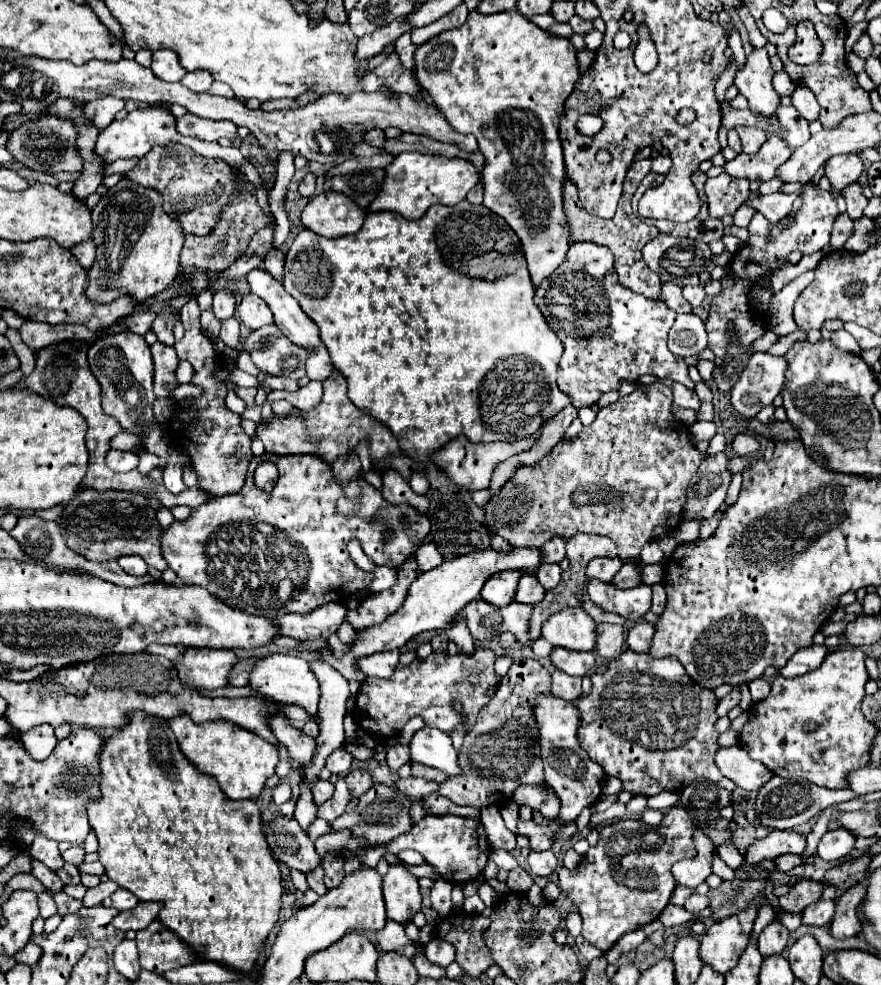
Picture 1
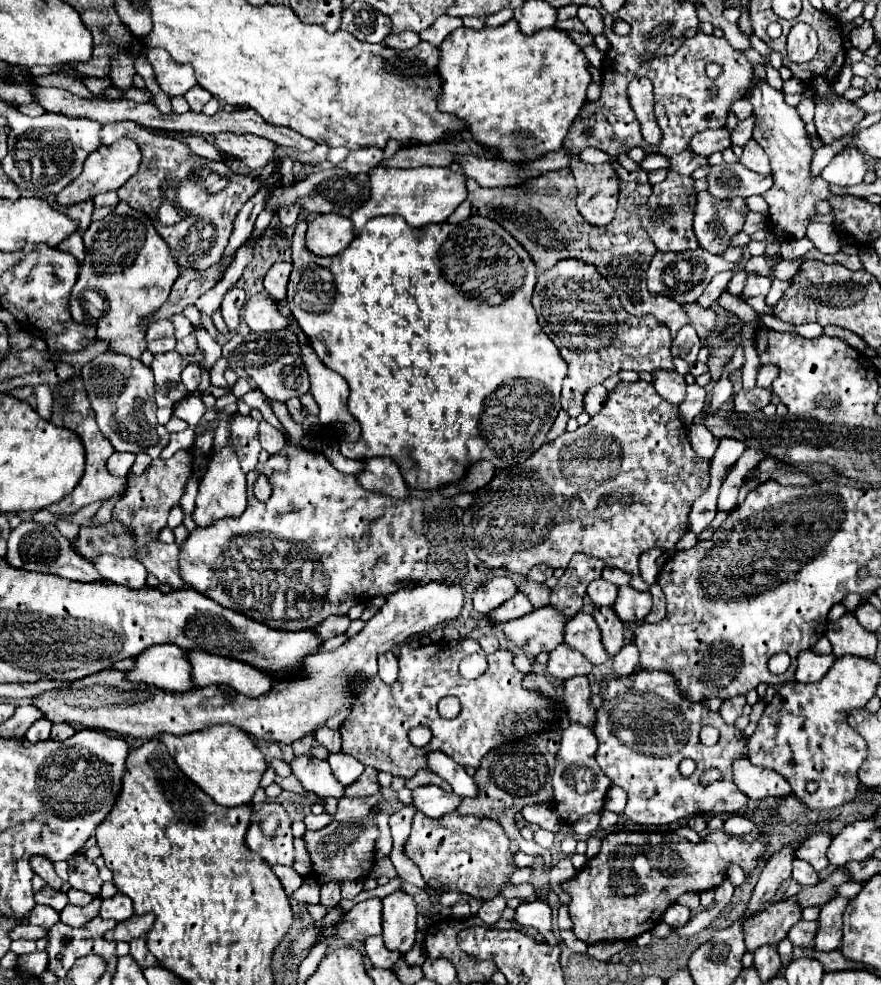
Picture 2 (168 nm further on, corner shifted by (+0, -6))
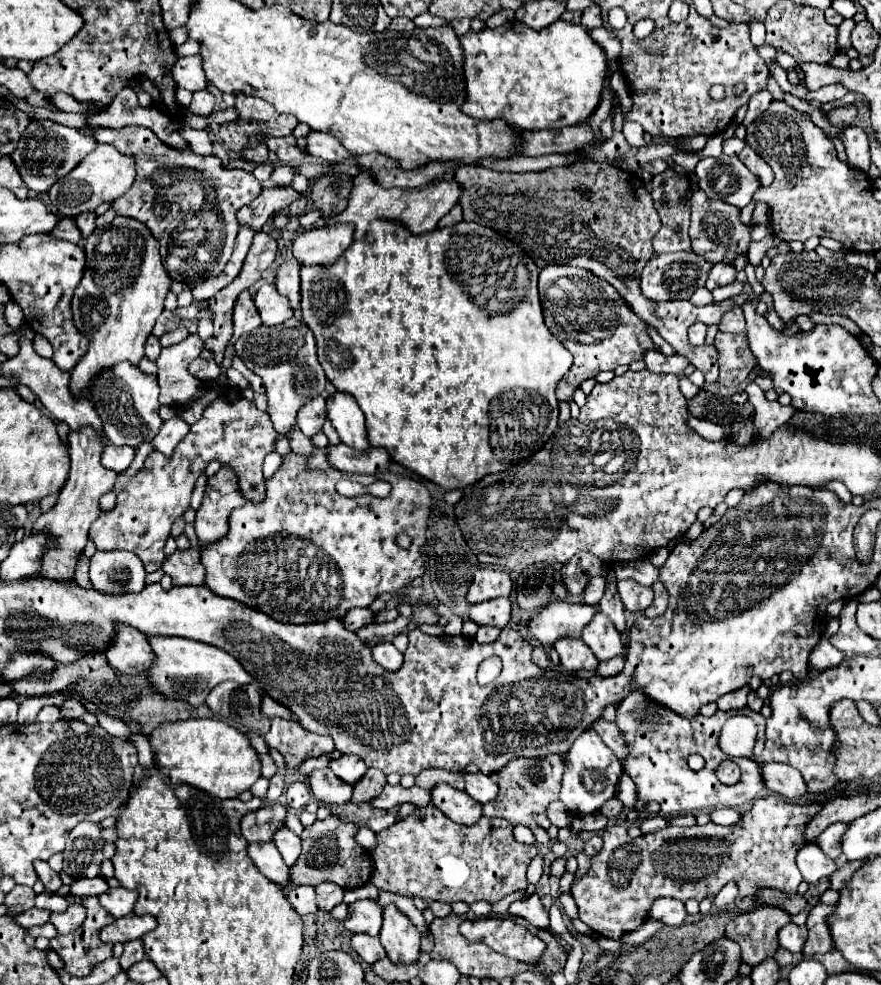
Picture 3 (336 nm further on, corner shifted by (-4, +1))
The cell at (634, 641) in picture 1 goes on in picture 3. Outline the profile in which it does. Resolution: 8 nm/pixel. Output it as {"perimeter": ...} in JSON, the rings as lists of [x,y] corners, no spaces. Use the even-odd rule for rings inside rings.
{"perimeter":[[[615,657],[615,659],[609,659],[609,661],[601,661],[601,663],[597,665],[597,671],[595,671],[595,673],[601,675],[601,677],[617,675],[617,673],[621,673],[623,663],[625,663],[625,659],[621,659],[621,657]]]}

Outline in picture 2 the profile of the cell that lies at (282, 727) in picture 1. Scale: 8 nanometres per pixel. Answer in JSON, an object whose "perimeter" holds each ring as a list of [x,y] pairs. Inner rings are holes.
{"perimeter":[[[301,754],[293,758],[291,770],[293,776],[303,784],[303,788],[317,794],[319,798],[327,798],[327,796],[341,798],[345,794],[345,788],[333,778],[327,760]]]}

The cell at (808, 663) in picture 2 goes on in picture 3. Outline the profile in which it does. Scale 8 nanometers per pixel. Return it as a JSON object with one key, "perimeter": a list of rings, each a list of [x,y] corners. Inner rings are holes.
{"perimeter":[[[821,639],[819,645],[811,651],[809,663],[813,665],[815,671],[823,671],[823,669],[829,669],[829,667],[839,665],[843,659],[845,659],[845,655],[841,651],[837,651],[829,641]]]}

